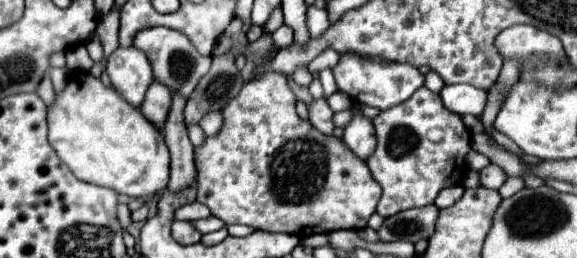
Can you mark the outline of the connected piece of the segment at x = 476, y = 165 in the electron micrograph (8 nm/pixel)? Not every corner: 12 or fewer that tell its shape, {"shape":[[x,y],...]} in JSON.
{"shape":[[471,149],[466,157],[471,170],[480,171],[489,159]]}

